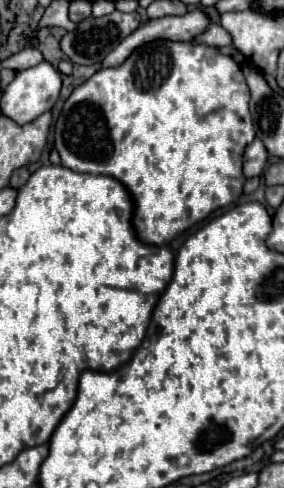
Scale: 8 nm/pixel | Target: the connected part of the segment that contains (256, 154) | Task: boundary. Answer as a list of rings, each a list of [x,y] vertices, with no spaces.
[[[255,139],[251,145],[247,145],[243,155],[243,173],[245,177],[259,177],[263,173],[263,167],[267,163],[267,149],[261,139]]]

